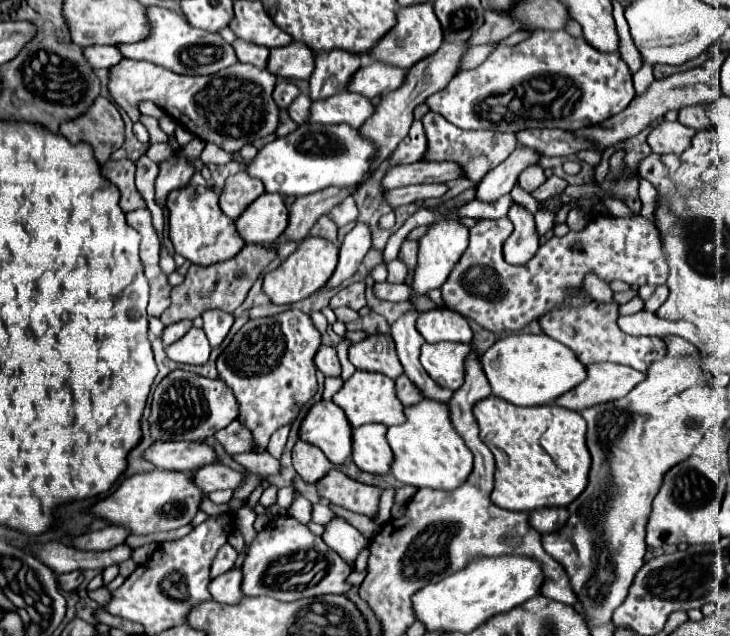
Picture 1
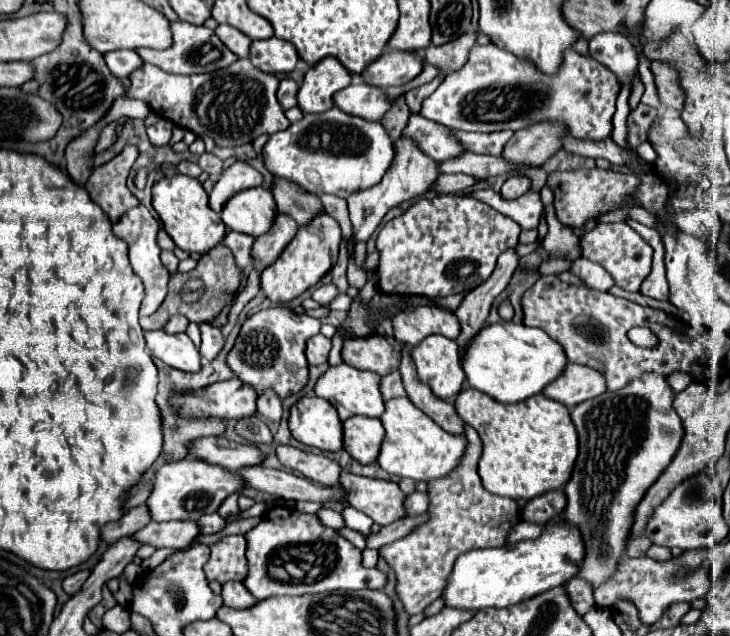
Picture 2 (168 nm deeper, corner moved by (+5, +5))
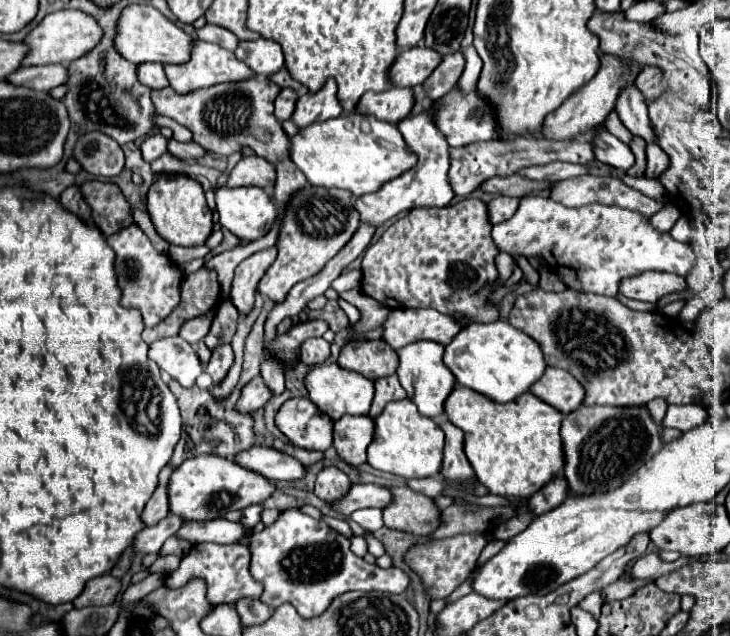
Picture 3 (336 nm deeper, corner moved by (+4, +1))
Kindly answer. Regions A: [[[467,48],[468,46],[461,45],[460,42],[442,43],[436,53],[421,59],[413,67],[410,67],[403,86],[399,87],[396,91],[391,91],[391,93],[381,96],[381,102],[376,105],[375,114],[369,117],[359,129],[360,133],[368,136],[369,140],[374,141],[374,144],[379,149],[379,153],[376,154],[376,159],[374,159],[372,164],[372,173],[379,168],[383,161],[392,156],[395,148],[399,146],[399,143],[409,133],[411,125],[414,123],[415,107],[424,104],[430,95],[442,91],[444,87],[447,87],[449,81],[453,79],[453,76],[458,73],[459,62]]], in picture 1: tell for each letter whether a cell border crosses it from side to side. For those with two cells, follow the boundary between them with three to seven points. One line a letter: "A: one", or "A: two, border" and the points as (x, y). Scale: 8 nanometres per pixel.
A: one

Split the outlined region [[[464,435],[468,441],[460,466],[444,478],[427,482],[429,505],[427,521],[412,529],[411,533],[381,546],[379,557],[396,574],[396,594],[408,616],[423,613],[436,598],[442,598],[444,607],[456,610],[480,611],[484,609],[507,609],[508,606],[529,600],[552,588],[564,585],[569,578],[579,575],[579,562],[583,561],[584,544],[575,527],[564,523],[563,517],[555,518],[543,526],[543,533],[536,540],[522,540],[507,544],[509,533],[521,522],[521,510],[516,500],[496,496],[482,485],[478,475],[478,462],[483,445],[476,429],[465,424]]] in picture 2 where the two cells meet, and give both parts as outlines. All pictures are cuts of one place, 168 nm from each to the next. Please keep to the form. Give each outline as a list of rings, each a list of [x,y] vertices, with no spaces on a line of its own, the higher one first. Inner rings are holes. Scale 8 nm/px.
[[[468,424],[463,429],[468,447],[460,466],[444,478],[427,482],[427,521],[400,540],[378,549],[379,557],[396,574],[395,592],[408,616],[423,613],[428,605],[440,598],[460,554],[472,549],[507,545],[509,533],[521,522],[521,510],[516,500],[496,496],[482,485],[478,475],[478,462],[483,449],[480,436]]]
[[[563,517],[555,518],[543,526],[543,533],[536,540],[522,540],[498,548],[472,549],[460,554],[443,586],[440,598],[444,601],[444,607],[456,610],[477,612],[484,609],[507,609],[508,606],[564,585],[569,578],[579,575],[579,562],[583,561],[583,556],[584,544],[578,530],[565,524]]]

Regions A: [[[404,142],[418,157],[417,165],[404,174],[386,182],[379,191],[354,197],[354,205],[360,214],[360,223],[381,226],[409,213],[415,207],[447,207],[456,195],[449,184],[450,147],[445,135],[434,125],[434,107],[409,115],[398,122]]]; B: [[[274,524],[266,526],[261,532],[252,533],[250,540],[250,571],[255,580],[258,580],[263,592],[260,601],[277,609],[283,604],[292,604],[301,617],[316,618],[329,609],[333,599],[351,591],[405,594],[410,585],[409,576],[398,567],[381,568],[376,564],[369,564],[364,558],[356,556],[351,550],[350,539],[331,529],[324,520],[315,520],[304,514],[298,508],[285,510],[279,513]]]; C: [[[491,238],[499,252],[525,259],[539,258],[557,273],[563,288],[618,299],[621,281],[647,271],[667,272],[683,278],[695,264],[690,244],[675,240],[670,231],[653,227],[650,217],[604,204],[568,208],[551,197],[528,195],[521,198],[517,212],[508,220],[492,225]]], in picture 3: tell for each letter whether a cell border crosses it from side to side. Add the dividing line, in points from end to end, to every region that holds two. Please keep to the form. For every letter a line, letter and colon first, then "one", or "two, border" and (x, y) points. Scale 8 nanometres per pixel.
A: one
B: one
C: one

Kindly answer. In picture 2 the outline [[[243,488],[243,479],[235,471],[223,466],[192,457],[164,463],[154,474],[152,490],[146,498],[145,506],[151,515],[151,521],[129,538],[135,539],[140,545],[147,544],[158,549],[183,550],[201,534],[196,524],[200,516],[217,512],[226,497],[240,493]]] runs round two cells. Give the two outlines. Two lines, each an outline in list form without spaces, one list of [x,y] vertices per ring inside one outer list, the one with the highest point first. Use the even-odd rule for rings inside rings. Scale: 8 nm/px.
[[[192,457],[164,463],[154,474],[150,495],[145,506],[151,521],[168,522],[176,520],[197,521],[203,514],[218,511],[222,501],[232,493],[240,493],[244,488],[243,479],[223,466],[216,466]]]
[[[176,520],[168,522],[150,521],[144,529],[138,530],[129,538],[135,539],[140,545],[147,544],[154,548],[171,548],[183,550],[193,542],[201,532],[196,521]]]

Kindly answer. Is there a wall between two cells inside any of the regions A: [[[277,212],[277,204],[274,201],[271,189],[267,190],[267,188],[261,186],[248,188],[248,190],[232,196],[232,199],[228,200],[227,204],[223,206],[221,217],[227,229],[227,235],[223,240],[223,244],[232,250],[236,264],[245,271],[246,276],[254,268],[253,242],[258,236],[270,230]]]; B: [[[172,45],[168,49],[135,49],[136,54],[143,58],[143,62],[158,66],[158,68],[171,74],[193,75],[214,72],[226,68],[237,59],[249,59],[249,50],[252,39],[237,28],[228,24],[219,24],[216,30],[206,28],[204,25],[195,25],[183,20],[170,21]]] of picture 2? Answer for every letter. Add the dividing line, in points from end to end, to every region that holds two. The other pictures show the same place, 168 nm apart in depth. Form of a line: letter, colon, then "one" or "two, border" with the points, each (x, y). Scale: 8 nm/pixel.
A: two, border (227, 231), (233, 230), (248, 233), (254, 239)
B: two, border (214, 30), (215, 35), (237, 58)

